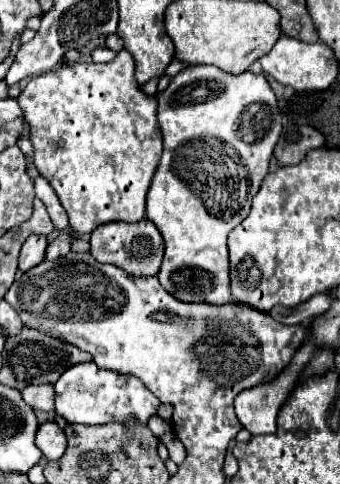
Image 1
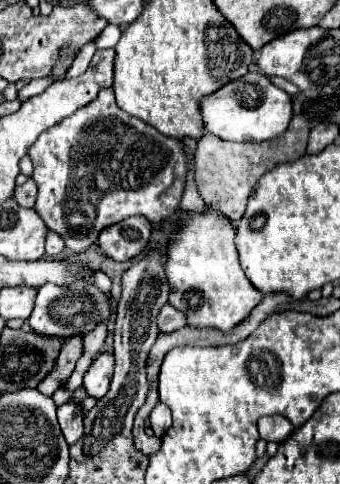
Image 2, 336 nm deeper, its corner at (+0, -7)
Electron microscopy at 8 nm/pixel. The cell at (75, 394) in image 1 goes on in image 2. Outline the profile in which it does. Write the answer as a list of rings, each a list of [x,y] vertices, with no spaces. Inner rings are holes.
[[[100,352],[84,376],[84,386],[90,396],[102,398],[108,392],[114,374],[114,354]]]

